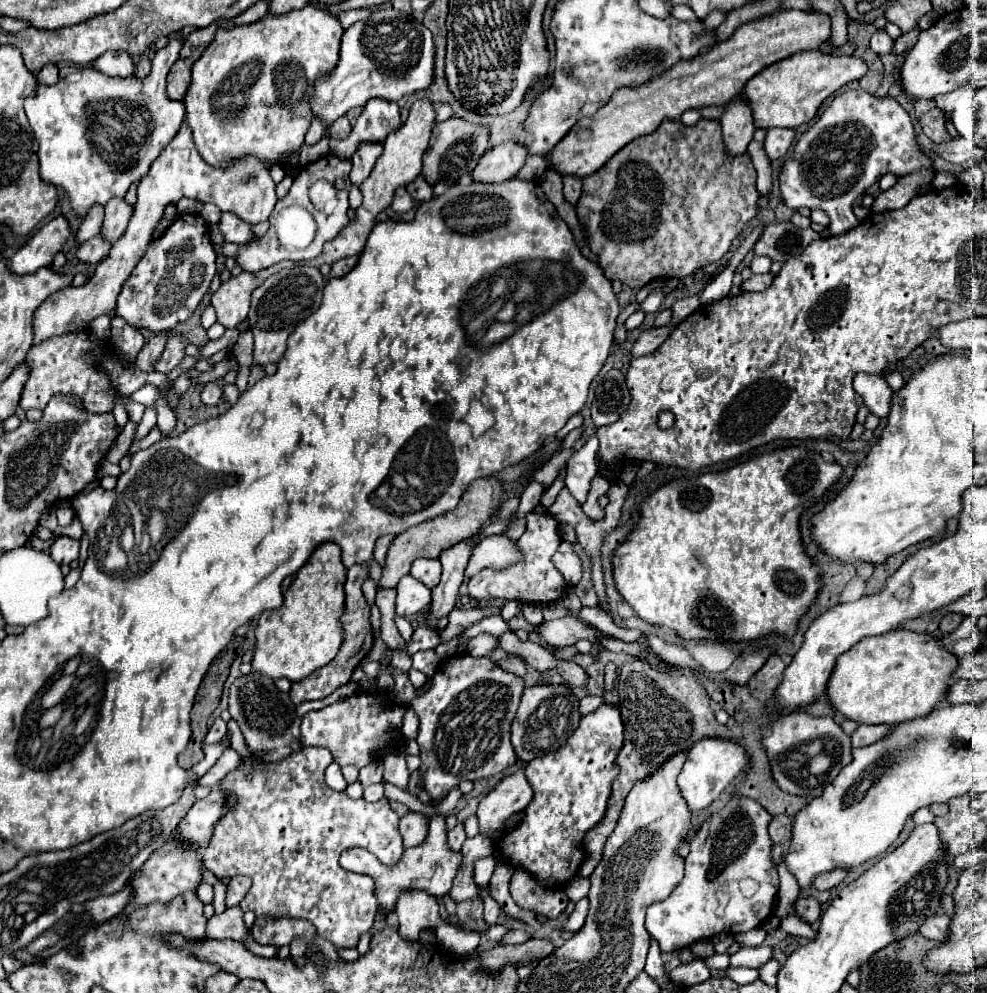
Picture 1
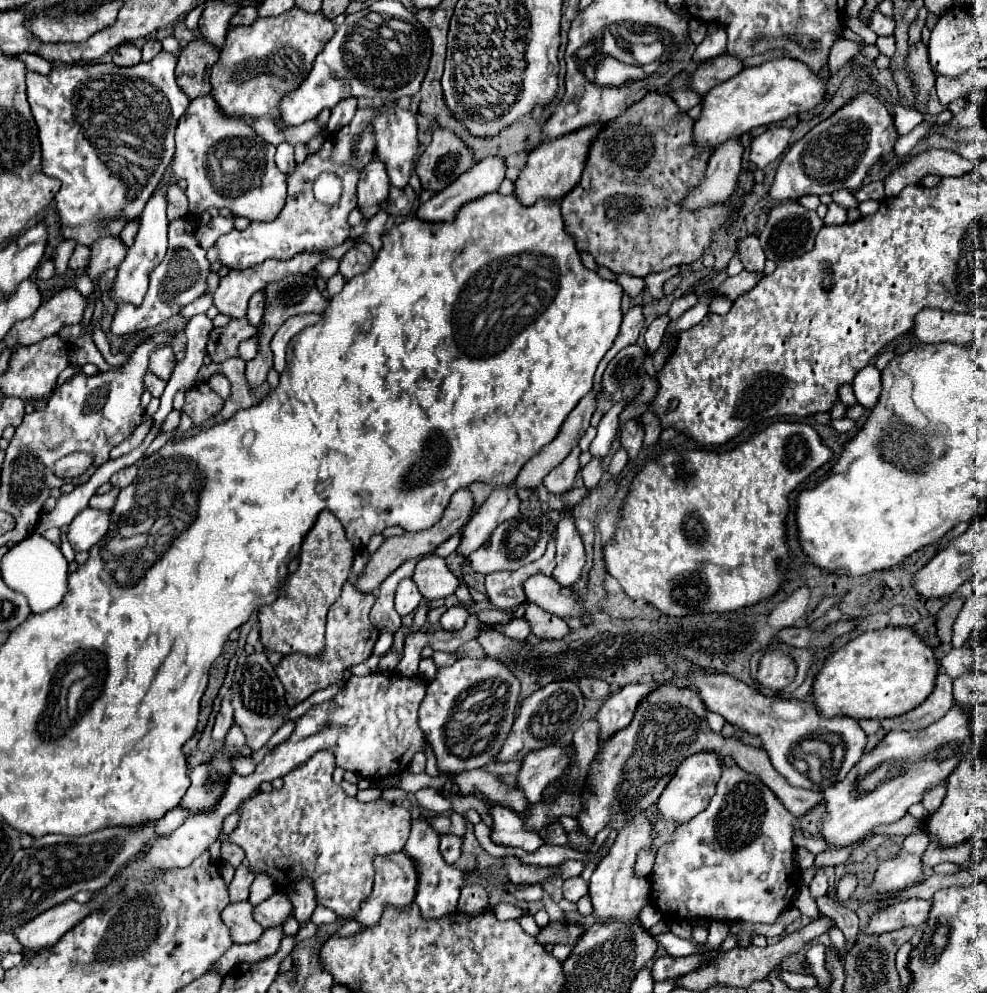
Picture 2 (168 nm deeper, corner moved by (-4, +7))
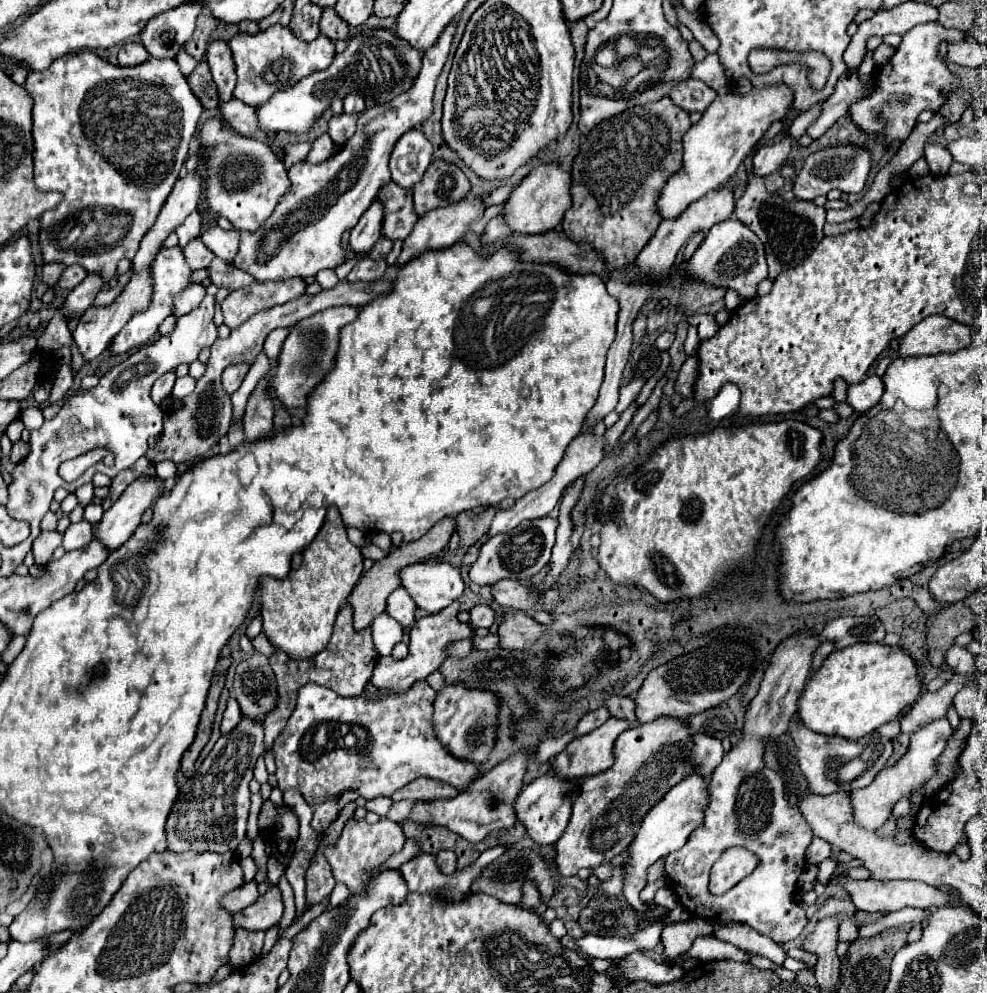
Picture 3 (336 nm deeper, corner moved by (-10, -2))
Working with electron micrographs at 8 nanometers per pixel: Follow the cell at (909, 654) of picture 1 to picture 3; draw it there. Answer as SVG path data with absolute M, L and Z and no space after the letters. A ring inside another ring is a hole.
M855 644L831 652L823 666L811 674L797 710L809 730L855 740L909 712L921 690L923 682L909 652L899 646Z

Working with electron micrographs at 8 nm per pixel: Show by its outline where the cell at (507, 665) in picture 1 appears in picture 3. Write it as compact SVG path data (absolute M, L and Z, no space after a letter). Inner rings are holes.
M459 600L453 601L445 610L441 610L435 616L425 616L419 618L415 622L415 626L411 628L411 642L409 642L409 656L405 660L393 660L393 658L379 658L373 676L371 676L371 684L379 686L379 688L391 688L391 690L407 690L411 688L417 680L427 678L431 672L435 672L443 660L445 660L445 646L453 640L473 640L475 632L467 626L461 624L457 620L457 612L459 612Z

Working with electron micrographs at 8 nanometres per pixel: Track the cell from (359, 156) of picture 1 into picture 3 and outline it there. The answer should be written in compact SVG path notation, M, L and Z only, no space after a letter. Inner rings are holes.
M375 198L369 210L359 218L359 224L351 230L351 248L355 252L369 252L373 244L381 238L383 228L383 202Z

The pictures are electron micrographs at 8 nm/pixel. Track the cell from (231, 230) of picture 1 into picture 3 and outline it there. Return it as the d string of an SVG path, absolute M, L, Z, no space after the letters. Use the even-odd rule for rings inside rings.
M201 238L191 240L183 250L185 250L185 258L187 258L187 264L191 266L191 270L207 268L211 264L211 260L215 258L215 254L203 244Z

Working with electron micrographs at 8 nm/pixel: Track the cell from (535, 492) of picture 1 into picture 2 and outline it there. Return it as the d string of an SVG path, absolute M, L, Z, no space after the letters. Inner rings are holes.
M575 446L575 449L571 451L571 455L545 477L543 483L545 483L547 491L565 493L565 491L569 491L573 487L573 479L575 479L577 471L581 469L579 455L581 455L581 447Z

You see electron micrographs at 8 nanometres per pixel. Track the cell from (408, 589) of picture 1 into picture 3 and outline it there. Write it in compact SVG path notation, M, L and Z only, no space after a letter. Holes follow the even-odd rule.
M397 588L389 598L387 598L387 612L397 618L401 626L413 626L415 624L415 610L417 604L411 602L411 596L407 596L407 590Z

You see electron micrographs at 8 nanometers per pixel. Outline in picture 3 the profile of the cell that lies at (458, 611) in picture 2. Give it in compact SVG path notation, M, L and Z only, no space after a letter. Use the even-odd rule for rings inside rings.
M477 604L469 610L469 626L473 630L477 628L491 628L493 624L493 610L485 604Z

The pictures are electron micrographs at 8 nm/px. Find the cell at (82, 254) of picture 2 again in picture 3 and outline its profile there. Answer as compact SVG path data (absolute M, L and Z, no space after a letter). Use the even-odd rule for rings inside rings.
M77 264L67 266L65 272L63 272L63 276L61 276L61 280L59 280L59 286L65 288L65 290L71 290L71 288L75 288L85 276L87 276L87 270L85 270L83 266L77 266Z

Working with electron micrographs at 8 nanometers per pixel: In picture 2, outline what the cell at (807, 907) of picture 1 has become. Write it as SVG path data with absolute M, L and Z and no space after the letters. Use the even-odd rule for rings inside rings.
M817 869L817 873L815 873L809 889L811 889L811 895L813 897L819 897L819 895L825 895L827 893L827 875L825 875L823 869Z

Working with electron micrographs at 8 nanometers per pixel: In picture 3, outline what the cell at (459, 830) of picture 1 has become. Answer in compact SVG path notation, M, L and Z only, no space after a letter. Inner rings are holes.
M443 850L437 854L437 866L443 874L453 874L457 870L457 856L449 850Z

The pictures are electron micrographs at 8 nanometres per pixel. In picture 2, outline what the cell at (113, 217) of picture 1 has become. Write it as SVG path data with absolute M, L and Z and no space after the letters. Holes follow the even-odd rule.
M105 237L101 241L95 241L91 245L91 259L85 269L85 275L95 279L101 273L105 273L107 269L119 267L121 261L125 259L125 253L127 253L127 249L119 237Z

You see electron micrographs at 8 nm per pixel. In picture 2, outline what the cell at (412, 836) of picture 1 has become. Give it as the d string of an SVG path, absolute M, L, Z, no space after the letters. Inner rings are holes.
M425 817L413 821L413 829L411 829L409 841L405 845L405 853L409 853L409 857L413 859L413 865L419 865L419 871L417 871L419 881L417 881L415 901L421 907L423 917L437 919L437 917L453 913L457 909L461 887L465 885L465 881L471 877L473 871L463 871L463 869L443 861L443 857L439 853L439 835L431 829L431 825L427 823Z

